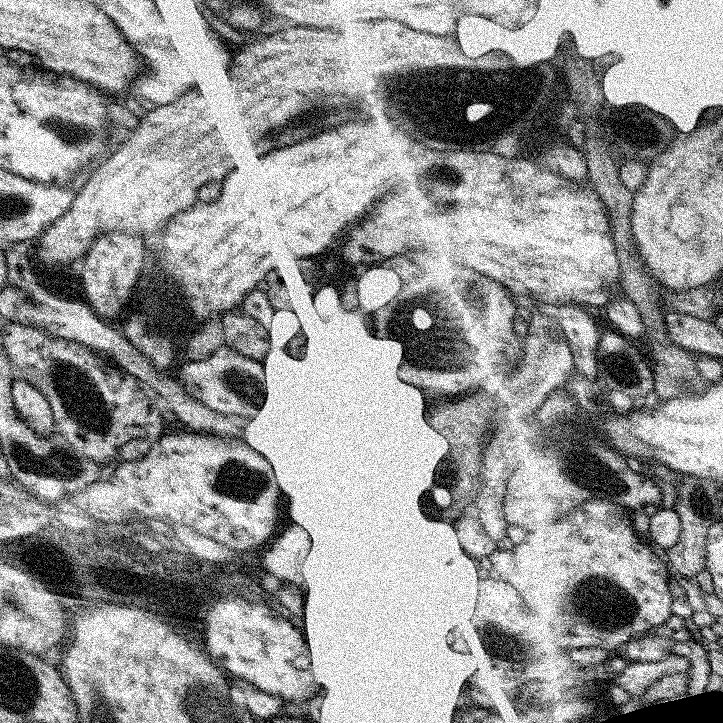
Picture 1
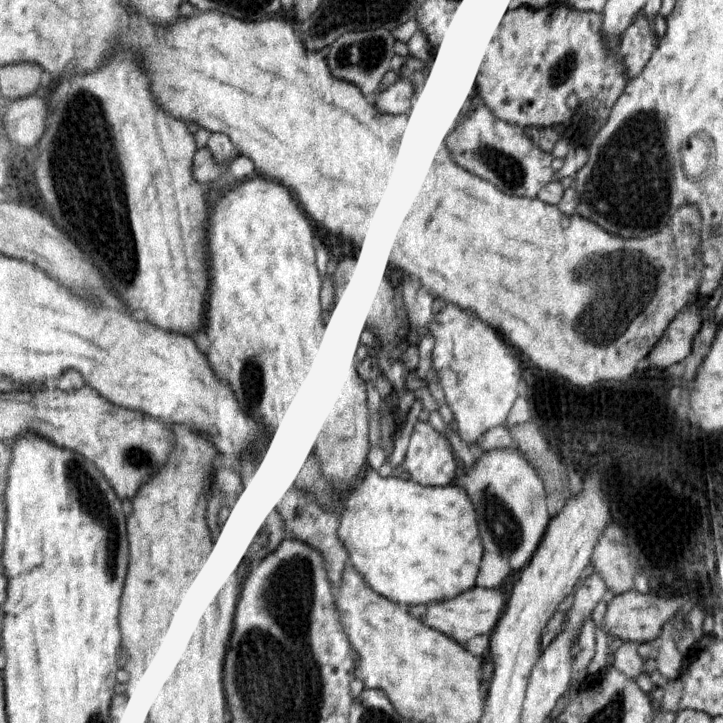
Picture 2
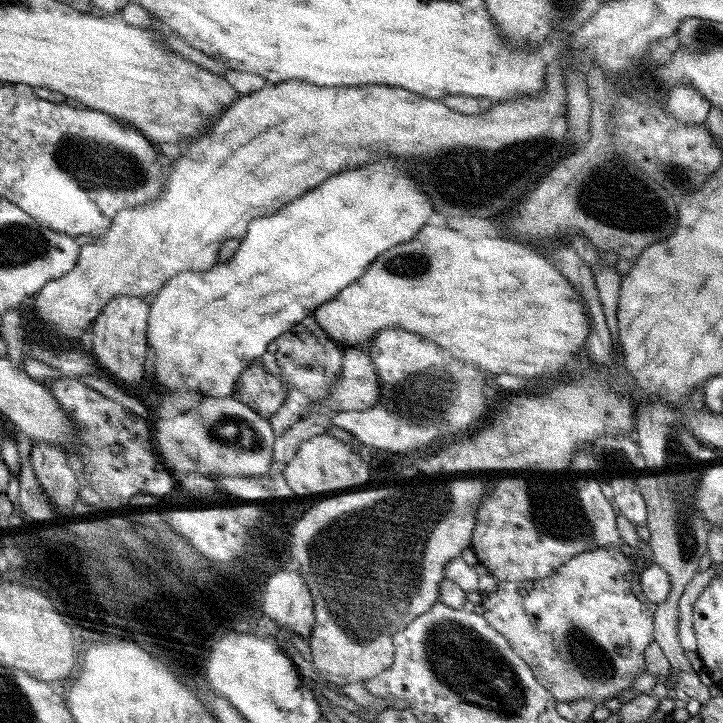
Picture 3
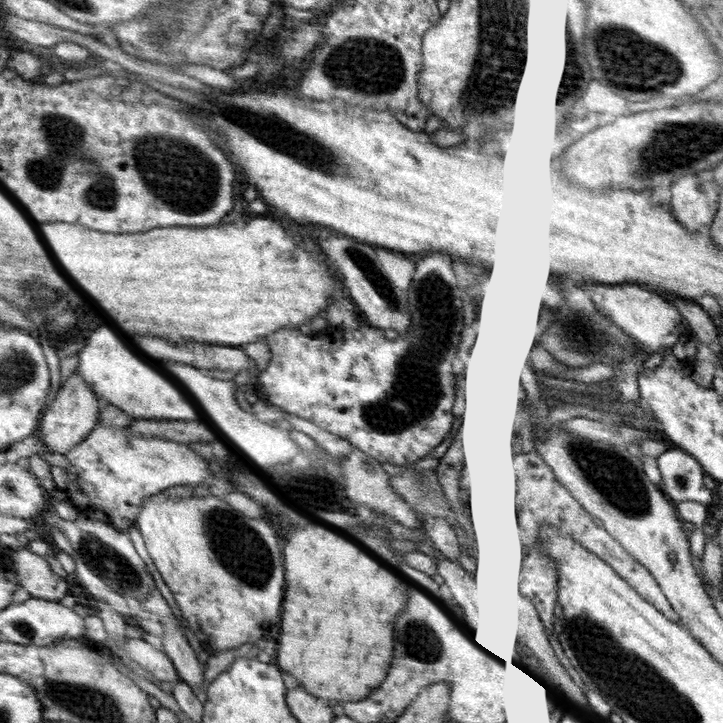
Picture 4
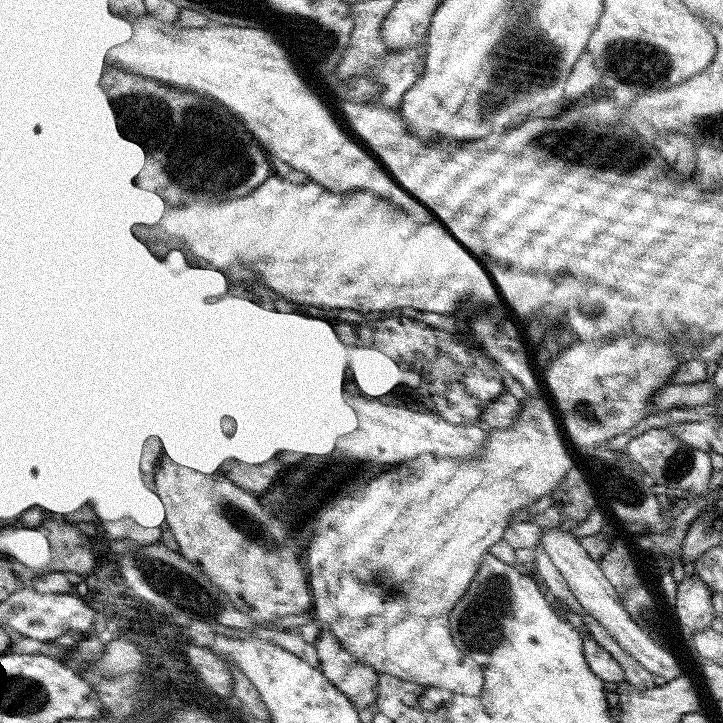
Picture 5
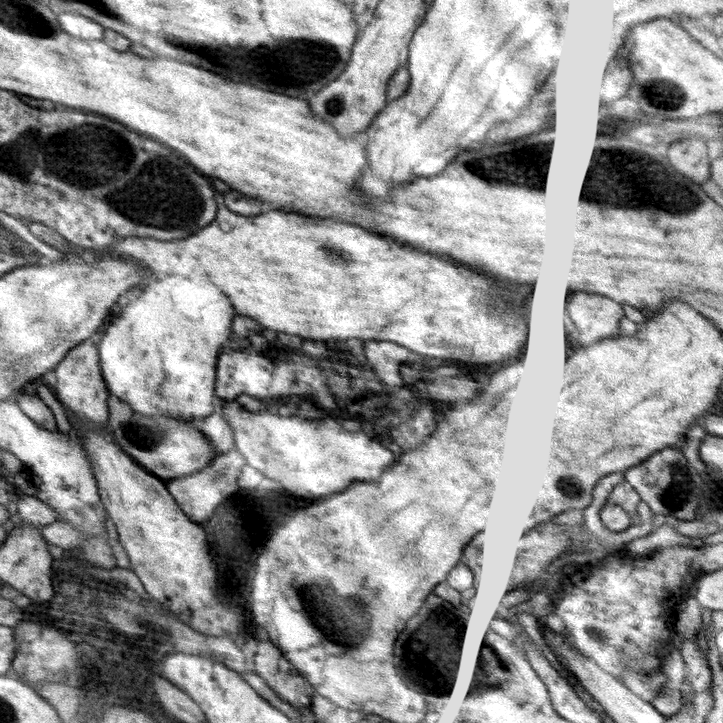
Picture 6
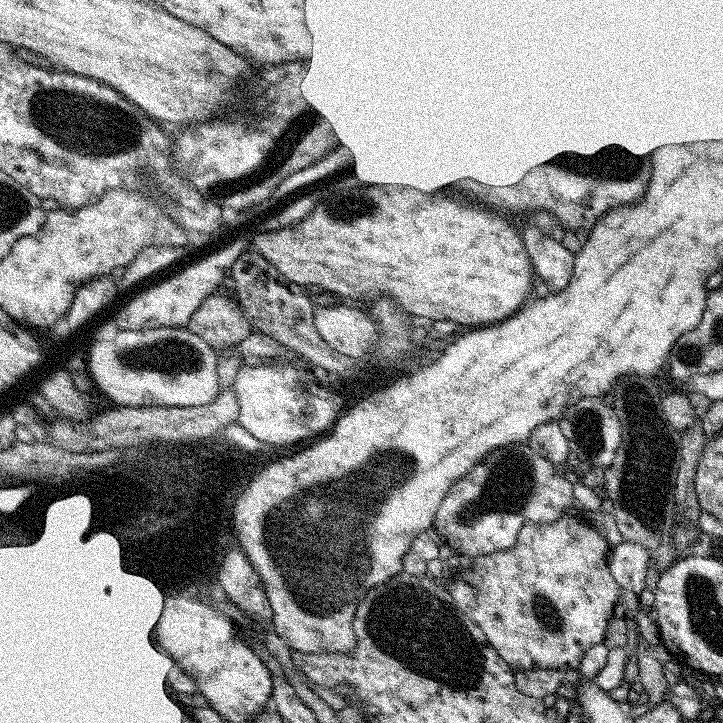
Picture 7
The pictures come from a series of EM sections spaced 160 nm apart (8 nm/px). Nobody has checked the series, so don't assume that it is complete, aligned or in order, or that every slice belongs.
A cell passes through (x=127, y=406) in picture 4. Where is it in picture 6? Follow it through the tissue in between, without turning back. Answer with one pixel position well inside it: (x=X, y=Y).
(x=160, y=355)

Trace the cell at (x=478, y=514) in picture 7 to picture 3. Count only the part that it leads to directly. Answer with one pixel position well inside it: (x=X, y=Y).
(x=547, y=509)

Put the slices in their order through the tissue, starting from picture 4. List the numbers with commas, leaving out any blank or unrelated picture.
4, 5, 6, 2, 7, 3, 1

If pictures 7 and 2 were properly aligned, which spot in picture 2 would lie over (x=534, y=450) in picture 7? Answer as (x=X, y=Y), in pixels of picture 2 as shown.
(x=395, y=113)

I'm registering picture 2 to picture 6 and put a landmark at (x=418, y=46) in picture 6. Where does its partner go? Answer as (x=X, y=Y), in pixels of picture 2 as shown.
(x=35, y=386)

